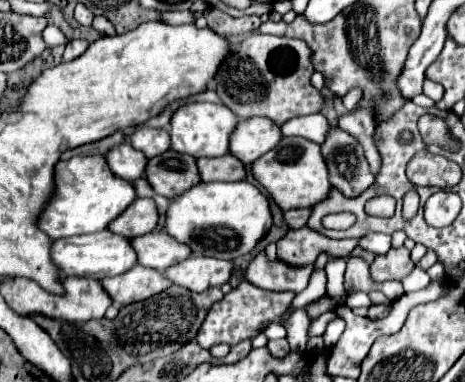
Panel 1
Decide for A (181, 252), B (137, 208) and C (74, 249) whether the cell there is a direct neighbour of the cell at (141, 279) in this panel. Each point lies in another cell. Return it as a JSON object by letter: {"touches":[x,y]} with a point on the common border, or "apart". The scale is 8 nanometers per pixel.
{"A":{"touches":[149,267]},"B":"apart","C":{"touches":[118,273]}}

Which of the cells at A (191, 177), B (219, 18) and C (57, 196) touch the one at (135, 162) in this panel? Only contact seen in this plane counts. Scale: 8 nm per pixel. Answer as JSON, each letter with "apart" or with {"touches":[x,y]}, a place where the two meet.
{"A":{"touches":[145,167]},"B":"apart","C":{"touches":[114,173]}}

